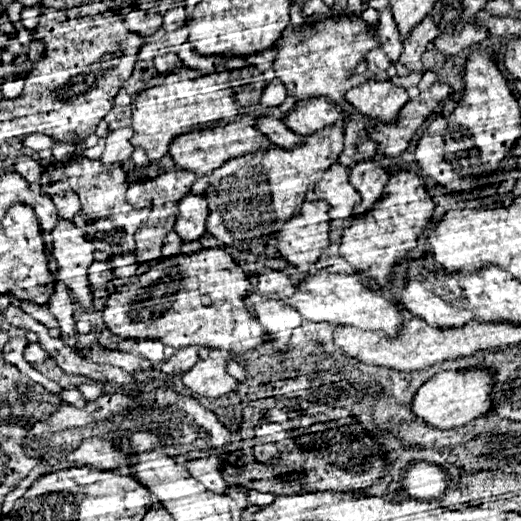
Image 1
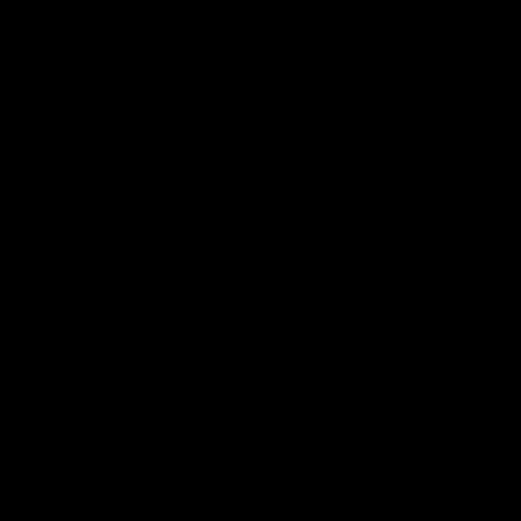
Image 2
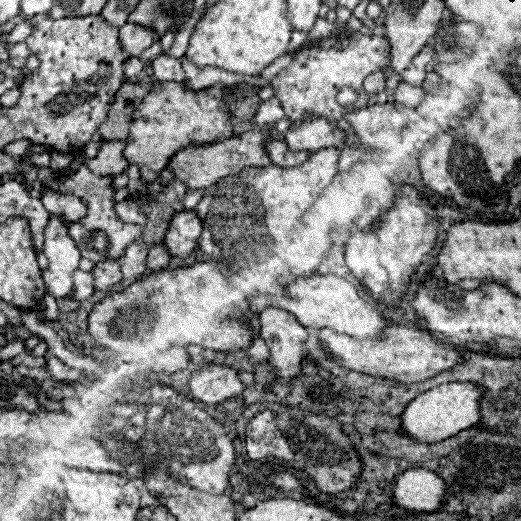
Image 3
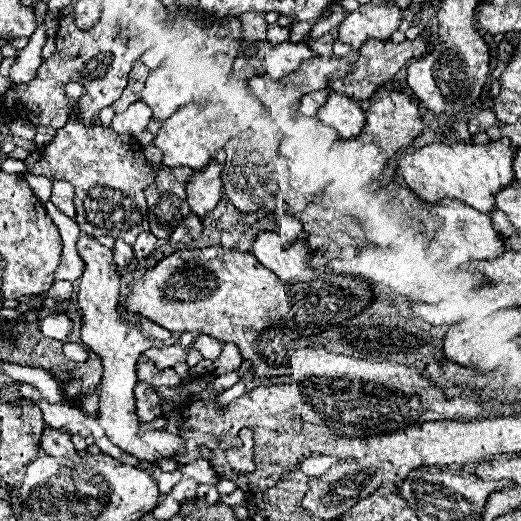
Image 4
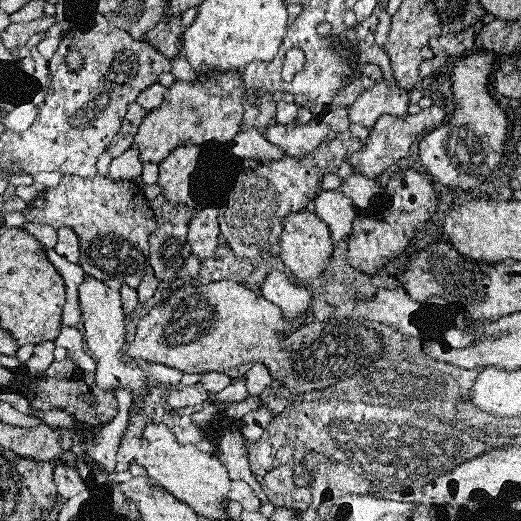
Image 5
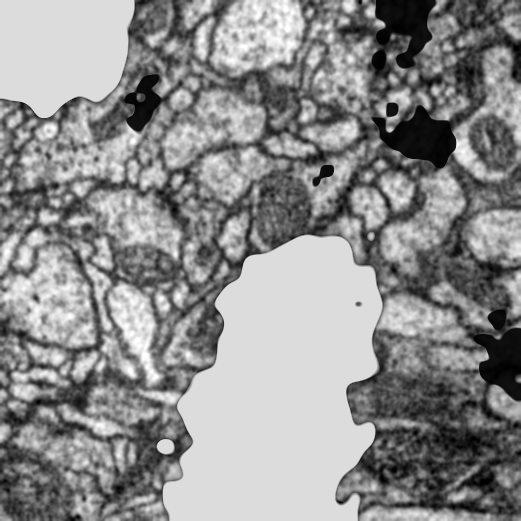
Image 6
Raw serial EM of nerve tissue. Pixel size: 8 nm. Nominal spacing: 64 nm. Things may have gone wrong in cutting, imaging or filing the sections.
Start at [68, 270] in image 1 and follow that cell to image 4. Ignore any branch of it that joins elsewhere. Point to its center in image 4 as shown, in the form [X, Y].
[121, 345]

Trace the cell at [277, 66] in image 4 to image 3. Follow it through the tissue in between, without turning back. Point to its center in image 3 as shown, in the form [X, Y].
[315, 134]

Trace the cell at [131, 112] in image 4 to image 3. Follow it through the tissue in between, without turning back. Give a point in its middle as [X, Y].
[110, 162]

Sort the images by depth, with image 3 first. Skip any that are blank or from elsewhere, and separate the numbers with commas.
3, 1, 6, 5, 4

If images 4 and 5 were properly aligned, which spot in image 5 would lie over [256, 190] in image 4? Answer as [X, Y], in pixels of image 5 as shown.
[256, 226]

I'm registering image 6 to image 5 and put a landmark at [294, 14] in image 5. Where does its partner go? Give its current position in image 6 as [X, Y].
[314, 10]

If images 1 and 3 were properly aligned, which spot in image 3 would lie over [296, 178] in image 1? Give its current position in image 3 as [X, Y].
[290, 195]

